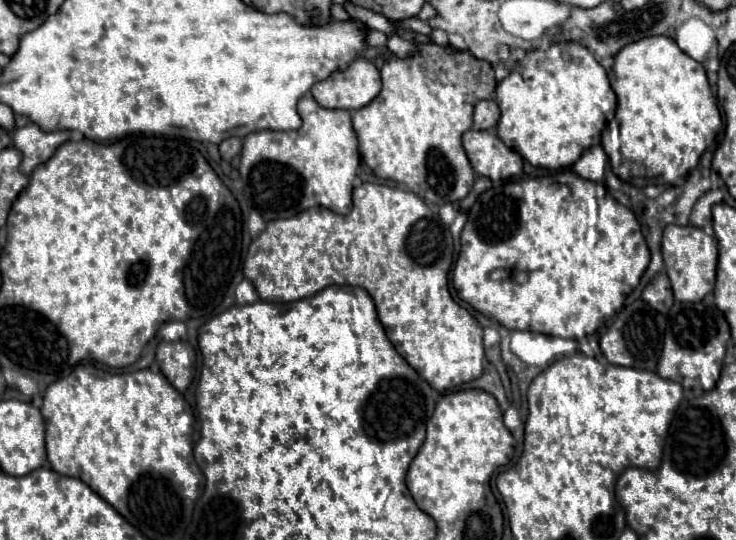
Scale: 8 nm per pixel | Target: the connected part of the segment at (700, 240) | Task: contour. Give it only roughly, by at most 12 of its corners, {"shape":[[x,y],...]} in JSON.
{"shape":[[668,225],[662,256],[678,301],[714,289],[716,239]]}

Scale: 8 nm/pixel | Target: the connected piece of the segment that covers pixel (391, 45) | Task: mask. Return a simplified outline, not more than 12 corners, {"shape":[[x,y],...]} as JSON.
{"shape":[[388,35],[386,47],[394,55],[406,57],[416,53],[412,41],[402,39],[400,35]]}

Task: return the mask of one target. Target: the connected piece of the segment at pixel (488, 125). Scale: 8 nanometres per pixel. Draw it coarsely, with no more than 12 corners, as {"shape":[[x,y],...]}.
{"shape":[[494,99],[478,101],[474,129],[494,129],[500,109]]}

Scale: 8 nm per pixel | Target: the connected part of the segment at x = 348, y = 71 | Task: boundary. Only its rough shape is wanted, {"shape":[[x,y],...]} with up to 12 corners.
{"shape":[[356,57],[312,87],[326,109],[360,109],[380,93],[380,71]]}

